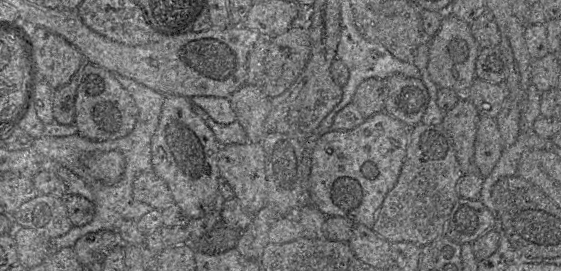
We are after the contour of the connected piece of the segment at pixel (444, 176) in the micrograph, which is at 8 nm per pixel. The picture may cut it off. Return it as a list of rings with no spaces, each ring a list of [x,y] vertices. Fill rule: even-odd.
[[[418,124],[411,127],[406,157],[395,186],[388,192],[376,215],[373,231],[389,243],[408,242],[425,246],[444,235],[446,222],[459,199],[458,182],[463,172],[452,139],[441,125]]]

